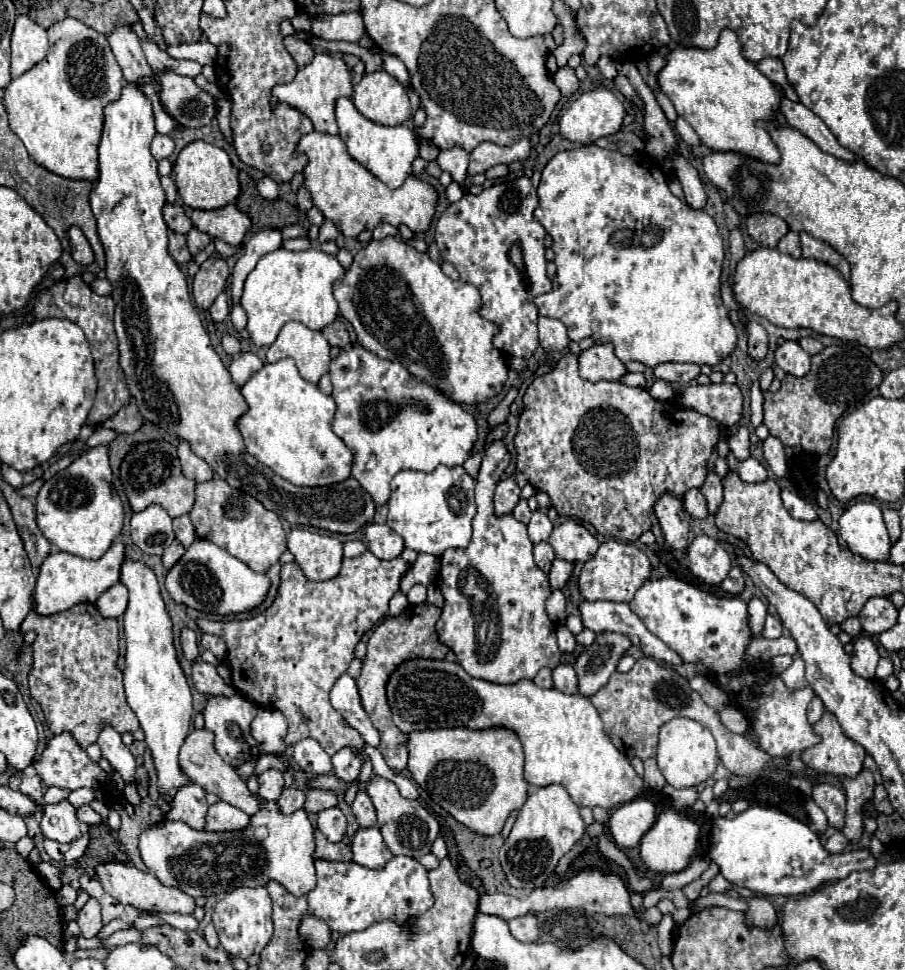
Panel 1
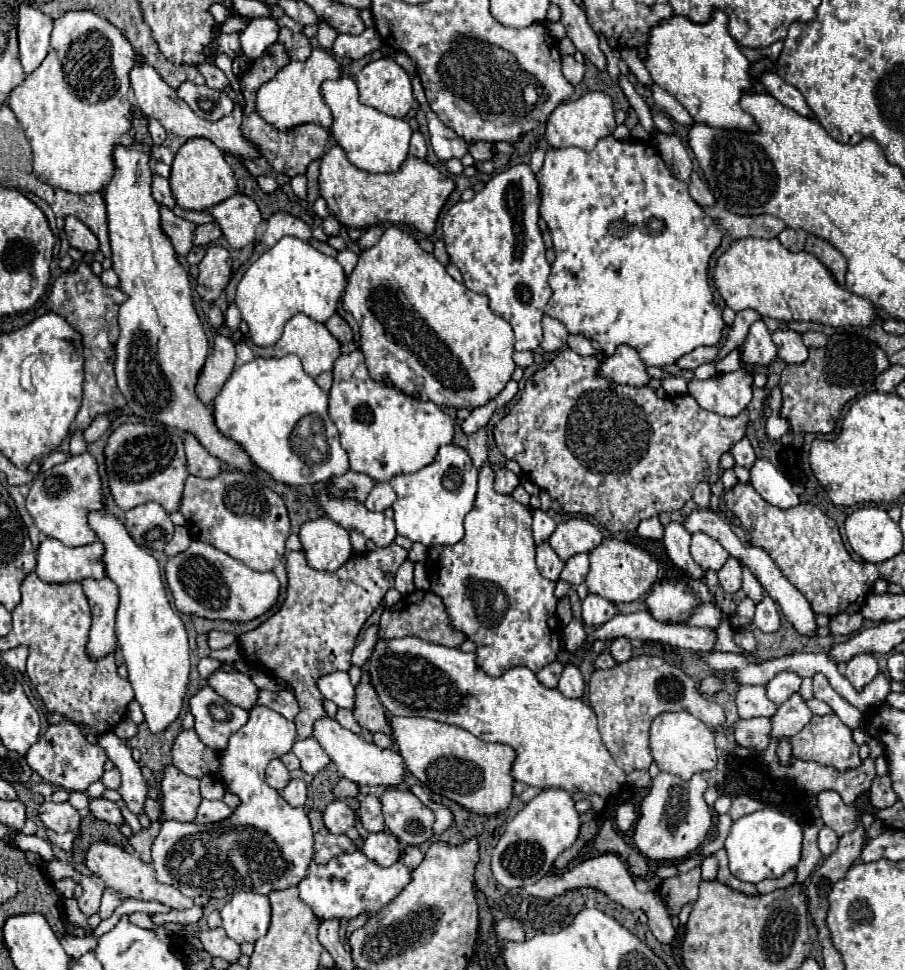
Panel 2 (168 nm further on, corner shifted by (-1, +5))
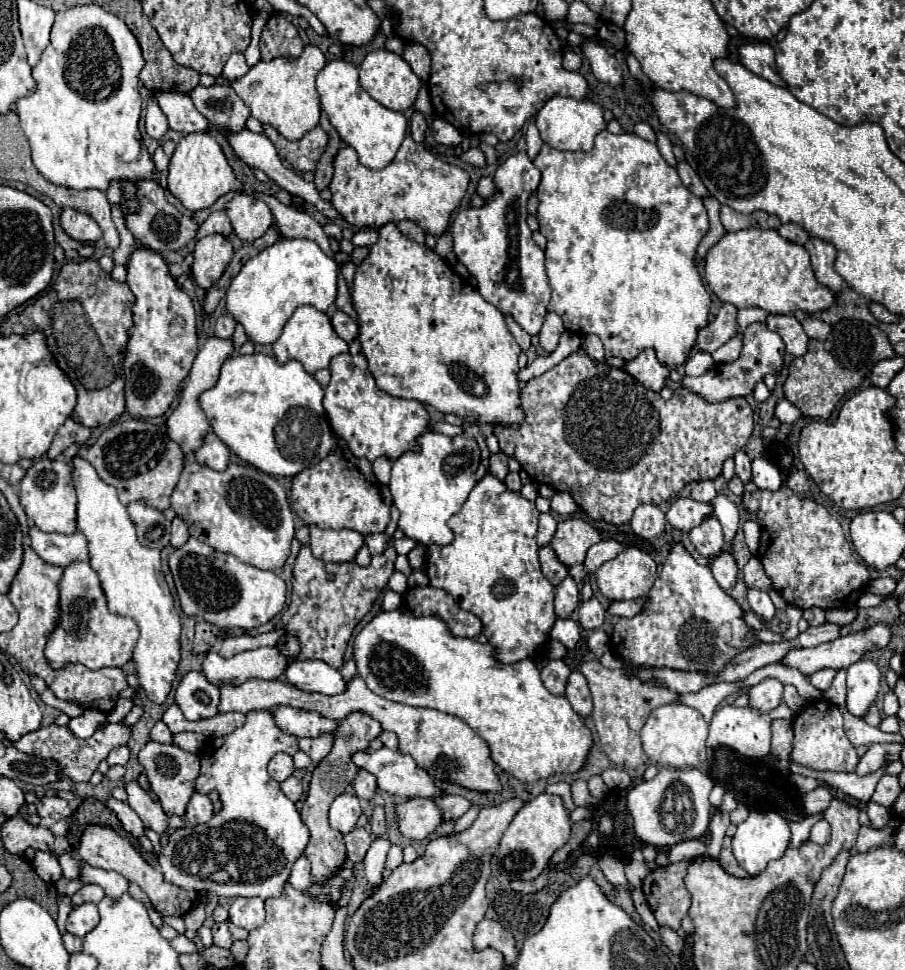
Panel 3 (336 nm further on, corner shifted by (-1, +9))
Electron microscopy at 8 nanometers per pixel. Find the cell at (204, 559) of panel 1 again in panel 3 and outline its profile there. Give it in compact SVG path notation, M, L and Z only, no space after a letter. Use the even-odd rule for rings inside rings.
M194 537L170 555L168 565L182 611L192 617L202 617L220 629L258 627L280 613L286 603L286 585L274 571L246 565L234 555L220 553Z

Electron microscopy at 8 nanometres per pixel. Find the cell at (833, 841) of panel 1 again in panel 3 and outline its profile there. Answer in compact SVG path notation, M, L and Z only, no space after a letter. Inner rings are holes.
M820 819L814 827L812 827L812 833L810 833L810 841L818 843L818 845L826 845L830 841L830 825L828 821Z

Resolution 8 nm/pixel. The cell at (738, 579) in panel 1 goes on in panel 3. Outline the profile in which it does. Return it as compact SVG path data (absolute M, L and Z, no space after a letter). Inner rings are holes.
M722 551L716 559L710 561L710 569L714 573L714 579L722 589L732 589L736 585L738 577L738 565L730 551Z

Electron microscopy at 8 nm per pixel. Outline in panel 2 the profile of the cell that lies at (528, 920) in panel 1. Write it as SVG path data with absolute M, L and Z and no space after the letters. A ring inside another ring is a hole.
M502 919L502 921L496 921L494 923L494 931L496 931L496 937L498 941L524 941L524 929L520 925L518 919Z

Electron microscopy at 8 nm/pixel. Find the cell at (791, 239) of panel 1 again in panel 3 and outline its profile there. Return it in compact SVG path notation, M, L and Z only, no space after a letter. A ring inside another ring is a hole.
M786 223L786 225L782 225L782 227L778 229L778 233L780 233L784 239L788 239L788 241L792 241L792 243L798 243L798 245L804 245L804 243L808 241L808 233L806 233L800 225L796 225L796 223Z

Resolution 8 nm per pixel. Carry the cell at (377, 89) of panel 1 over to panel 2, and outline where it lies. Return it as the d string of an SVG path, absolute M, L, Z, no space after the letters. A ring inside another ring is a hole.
M390 57L370 61L356 75L360 101L392 117L406 117L414 107L410 75Z

